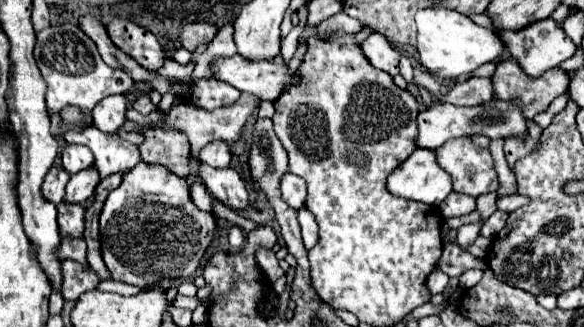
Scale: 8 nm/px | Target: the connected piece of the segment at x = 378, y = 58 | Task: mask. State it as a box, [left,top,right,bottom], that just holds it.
[362,33,400,75]

